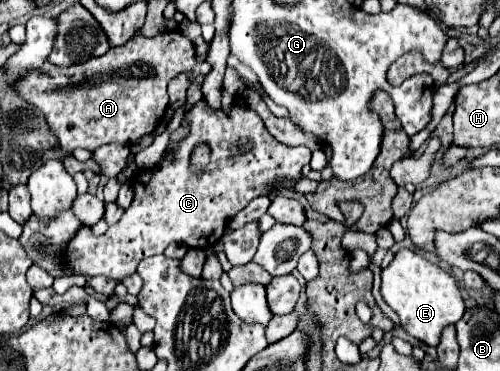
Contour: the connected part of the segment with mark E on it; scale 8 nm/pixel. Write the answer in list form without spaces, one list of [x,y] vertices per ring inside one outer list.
[[[401,248],[391,264],[381,270],[381,296],[387,306],[399,314],[401,328],[431,346],[439,344],[441,330],[447,324],[455,324],[465,314],[465,304],[455,278],[409,248]]]

